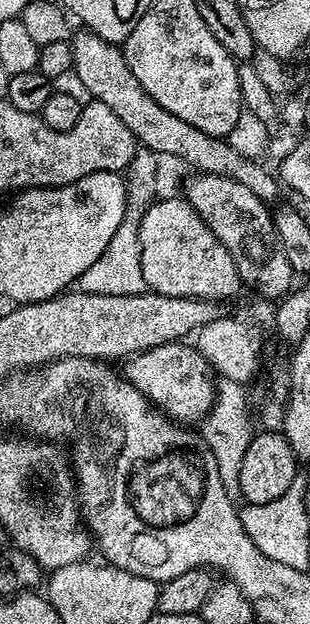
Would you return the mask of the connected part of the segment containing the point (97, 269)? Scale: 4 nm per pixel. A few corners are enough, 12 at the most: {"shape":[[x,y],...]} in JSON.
{"shape":[[158,156],[124,170],[126,213],[80,292],[146,292],[139,225],[157,195]]}

